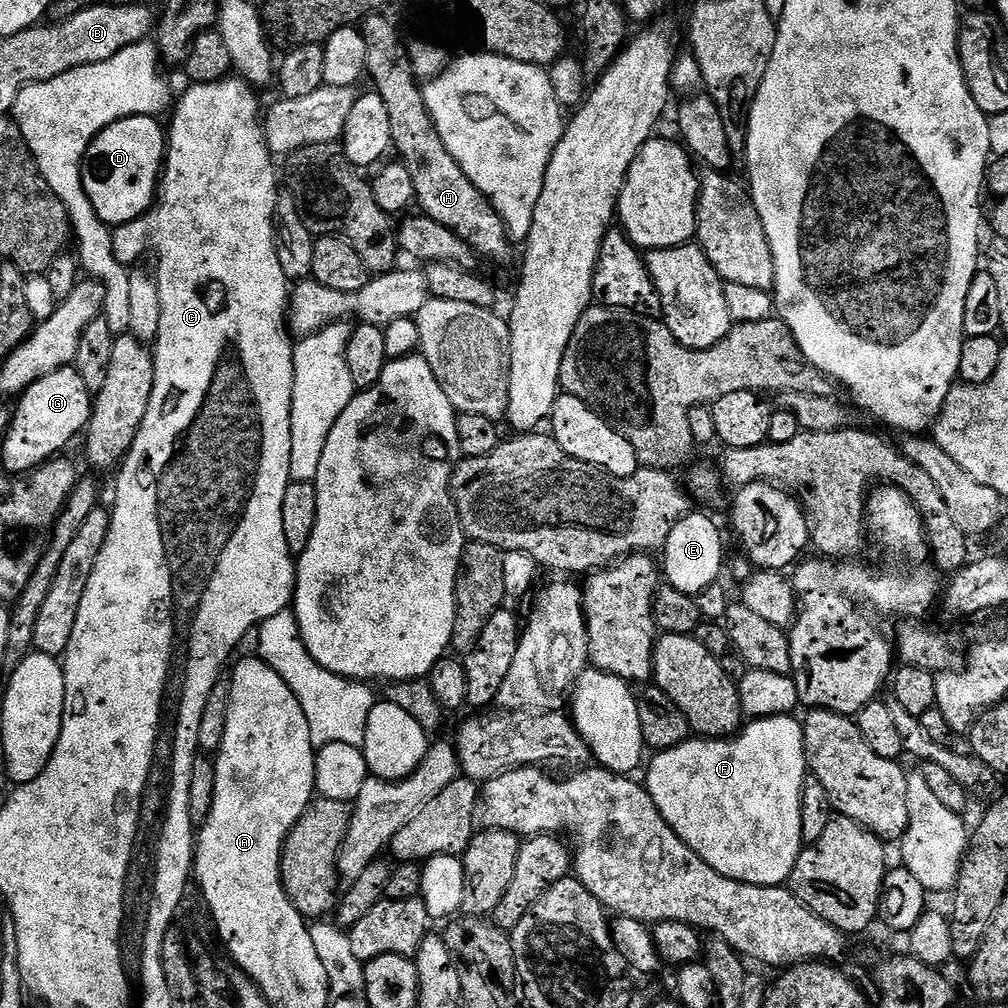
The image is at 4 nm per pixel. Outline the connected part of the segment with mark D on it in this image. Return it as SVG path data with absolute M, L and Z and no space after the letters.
M131 116L114 122L101 130L86 150L80 167L82 182L104 224L129 224L152 207L166 151L166 132L158 121L156 116Z

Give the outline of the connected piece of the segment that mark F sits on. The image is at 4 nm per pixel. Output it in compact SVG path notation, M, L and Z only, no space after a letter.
M780 715L766 716L760 719L753 719L745 723L740 731L731 738L689 738L683 744L673 748L665 748L657 751L648 768L648 780L646 787L654 806L662 814L664 821L676 831L678 838L690 846L705 860L718 874L722 874L731 880L737 880L739 884L757 884L763 888L774 888L783 885L789 879L800 856L800 850L804 844L802 834L802 814L800 813L800 791L804 785L804 778L808 766L808 759L804 756L804 725L796 716Z

